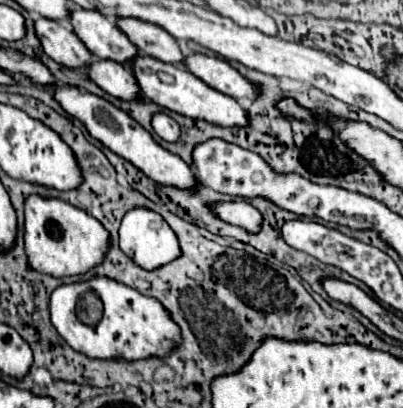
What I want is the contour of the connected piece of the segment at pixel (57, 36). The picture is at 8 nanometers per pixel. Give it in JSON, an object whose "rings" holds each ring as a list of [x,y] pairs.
{"rings":[[[36,18],[36,34],[42,42],[44,52],[62,66],[86,68],[94,60],[92,52],[76,36],[66,20]]]}

